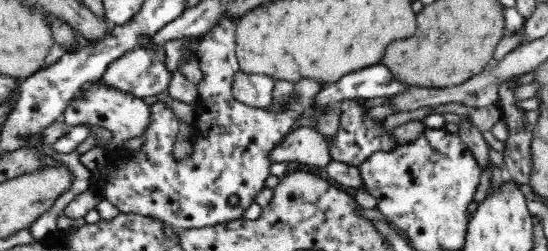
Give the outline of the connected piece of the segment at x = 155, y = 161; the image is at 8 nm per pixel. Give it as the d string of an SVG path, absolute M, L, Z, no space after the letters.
M222 16L208 34L199 37L195 46L195 58L204 71L202 82L197 84L199 100L196 105L198 111L210 110L208 114L218 112L216 116L210 116L216 120L216 128L210 128L206 134L195 137L192 154L186 156L186 160L177 160L174 157L174 144L178 136L178 119L176 114L162 101L157 101L149 106L150 124L143 134L144 145L140 152L131 152L124 147L111 152L112 164L110 174L106 175L106 180L96 179L94 186L103 194L103 198L108 200L118 208L121 214L132 214L152 217L154 221L162 225L172 225L176 231L181 229L193 229L216 226L228 222L238 222L243 220L246 209L256 200L256 196L266 187L266 179L271 175L270 168L271 154L274 148L279 145L283 138L290 133L297 125L297 118L304 110L311 107L313 96L328 82L320 84L317 80L302 78L294 84L296 100L286 109L275 109L265 111L260 108L246 106L243 102L236 100L232 94L232 78L240 70L238 59L235 55L236 25L238 20L225 18Z

